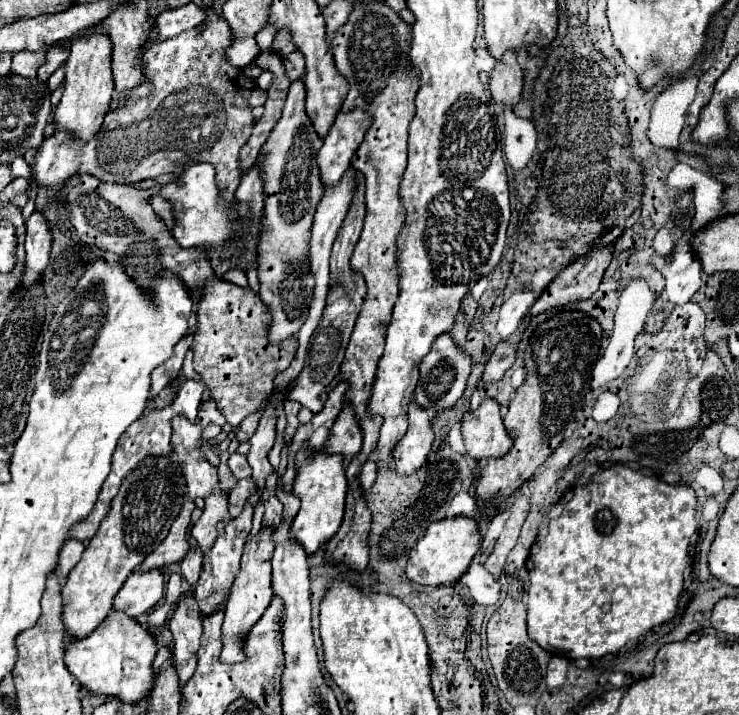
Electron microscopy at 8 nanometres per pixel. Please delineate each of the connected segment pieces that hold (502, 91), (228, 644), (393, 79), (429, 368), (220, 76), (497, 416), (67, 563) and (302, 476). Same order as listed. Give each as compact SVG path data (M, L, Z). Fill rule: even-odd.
M505 50L501 60L495 60L495 68L489 76L489 90L491 96L507 106L515 106L519 102L523 86L523 70L517 62L513 50Z
M261 530L251 542L245 544L245 552L241 558L241 570L239 576L235 578L233 586L231 586L231 594L229 600L225 604L225 622L223 622L223 652L219 656L219 660L223 664L235 664L235 662L243 662L245 656L245 636L247 632L255 626L255 622L263 616L263 612L267 610L271 598L273 598L273 590L271 590L271 548L273 548L273 540L271 540L273 530Z
M357 2L347 24L339 28L339 40L331 42L335 66L349 84L341 112L363 110L373 118L351 164L365 174L367 182L367 216L351 258L351 268L365 276L367 296L341 364L341 380L347 378L349 382L345 398L357 416L363 416L363 400L367 400L375 364L383 354L383 332L379 332L379 324L387 324L391 318L397 296L397 238L407 220L399 184L407 168L409 124L415 118L415 97L419 89L419 78L407 76L407 40L411 40L411 26L403 24L391 8L383 2Z
M439 336L439 340L435 340L431 352L423 358L423 364L419 366L419 370L421 370L421 378L415 388L413 402L419 408L429 410L431 414L439 414L443 410L453 408L459 402L459 398L463 396L465 382L471 372L471 358L457 348L457 344L451 340L451 336Z
M205 8L203 22L205 28L201 32L193 28L147 50L143 56L143 84L123 92L117 108L107 110L101 130L87 144L75 144L75 148L67 148L63 144L63 136L45 138L35 154L33 164L29 166L29 180L37 182L37 188L59 188L67 176L79 168L81 174L91 174L101 182L135 184L139 180L157 178L161 174L175 174L175 170L181 172L187 168L187 164L211 162L215 164L219 188L223 188L227 196L235 196L235 190L243 176L239 150L251 134L251 110L265 104L267 92L257 86L257 80L251 80L243 74L243 70L227 60L225 50L231 46L231 30L227 20L217 16L213 8Z
M485 400L477 410L473 410L469 420L463 420L461 434L467 454L475 460L501 458L513 444L495 400Z
M67 540L65 544L63 544L63 548L61 548L61 554L59 554L59 574L61 574L61 580L63 578L67 578L67 574L71 572L71 568L79 562L79 558L81 558L81 554L83 554L83 544L81 542L71 542L71 540Z
M307 448L299 452L299 466L293 484L293 494L301 500L301 508L291 524L289 536L305 548L307 556L313 556L339 530L345 508L345 492L347 492L347 480L341 456L331 456L325 452L309 456Z

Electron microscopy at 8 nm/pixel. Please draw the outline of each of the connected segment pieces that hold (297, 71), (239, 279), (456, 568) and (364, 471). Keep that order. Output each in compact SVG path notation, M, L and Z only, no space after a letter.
M299 50L287 54L281 58L283 66L285 66L285 74L289 78L289 82L295 82L303 76L303 54L299 54Z
M238 267L230 269L229 272L225 274L225 280L242 288L249 288L245 272Z
M455 516L455 518L445 518L445 520L437 520L429 524L425 536L411 550L411 556L405 568L407 578L417 584L427 584L427 586L441 586L441 584L457 582L467 572L469 564L479 552L481 540L483 538L473 518Z
M367 460L361 468L361 474L359 474L361 492L367 492L371 488L371 484L375 482L375 476L377 476L377 468L375 468L375 464L371 464L371 460Z

